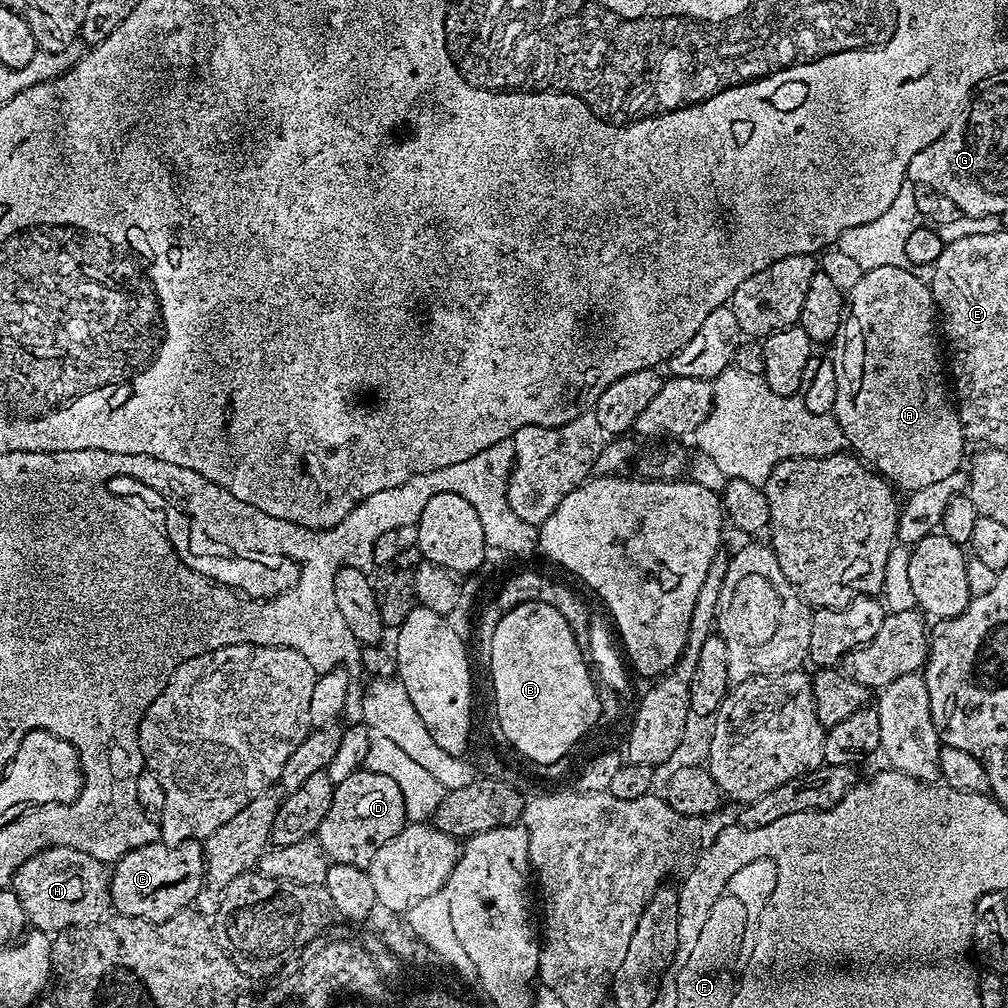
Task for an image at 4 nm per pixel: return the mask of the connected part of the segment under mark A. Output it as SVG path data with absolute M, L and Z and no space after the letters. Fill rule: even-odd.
M878 266L865 271L864 276L854 286L854 290L846 300L846 315L842 329L842 341L844 349L838 355L836 365L836 377L838 378L838 398L834 415L840 428L844 432L844 439L850 445L851 451L867 462L879 475L887 478L897 489L908 488L909 493L914 493L922 486L931 486L933 482L942 482L950 474L961 471L960 459L964 456L965 429L960 423L960 414L950 395L950 380L946 375L946 360L942 355L942 344L938 339L938 309L936 299L932 296L932 290L927 279L924 280L914 273L908 272L907 267Z

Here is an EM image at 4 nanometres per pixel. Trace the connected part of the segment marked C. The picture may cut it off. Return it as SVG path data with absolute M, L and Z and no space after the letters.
M157 842L127 852L115 861L108 881L113 909L121 916L142 918L160 924L187 909L196 893L205 891L204 845L189 842L179 846Z

